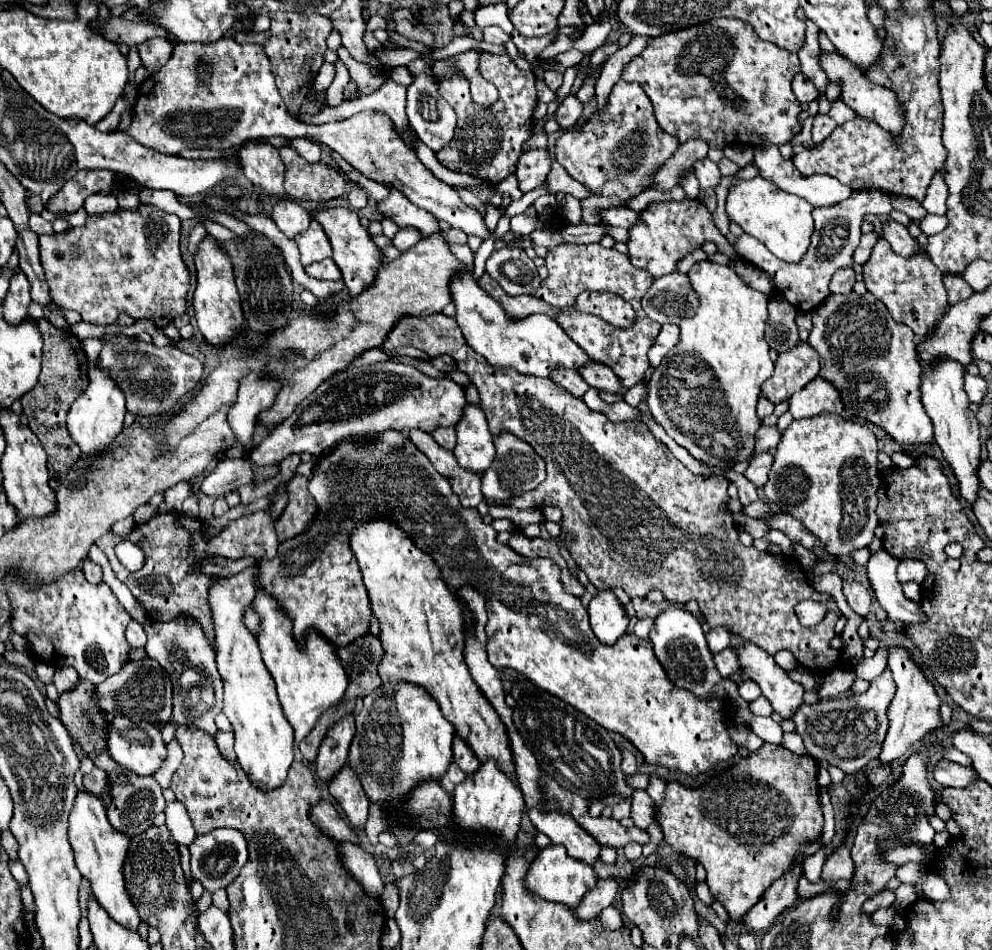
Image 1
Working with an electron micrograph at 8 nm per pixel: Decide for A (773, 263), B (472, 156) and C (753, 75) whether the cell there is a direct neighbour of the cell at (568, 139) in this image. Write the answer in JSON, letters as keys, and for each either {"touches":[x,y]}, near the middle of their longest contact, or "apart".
{"A":"apart","B":"apart","C":{"touches":[652,109]}}

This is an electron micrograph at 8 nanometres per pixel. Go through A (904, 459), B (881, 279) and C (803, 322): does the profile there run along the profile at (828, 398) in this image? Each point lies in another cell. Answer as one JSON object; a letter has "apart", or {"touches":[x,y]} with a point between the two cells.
{"A":"apart","B":"apart","C":"apart"}

